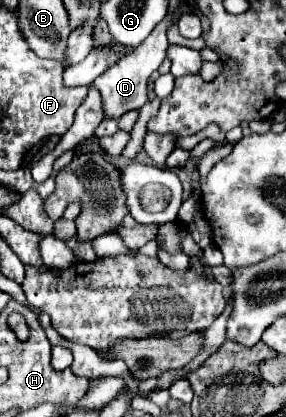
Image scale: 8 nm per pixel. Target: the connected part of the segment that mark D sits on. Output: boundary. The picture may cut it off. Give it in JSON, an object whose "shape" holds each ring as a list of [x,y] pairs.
{"shape":[[[165,18],[163,22],[159,22],[159,26],[155,26],[155,30],[151,32],[151,36],[137,46],[135,50],[131,50],[129,54],[125,54],[115,66],[111,66],[107,72],[103,72],[93,86],[101,92],[103,96],[103,108],[105,108],[105,116],[115,116],[119,118],[121,114],[125,114],[127,110],[135,110],[141,108],[149,98],[147,98],[147,82],[149,76],[161,66],[161,62],[165,60],[165,50],[167,50],[167,26],[169,26],[171,18]]]}

